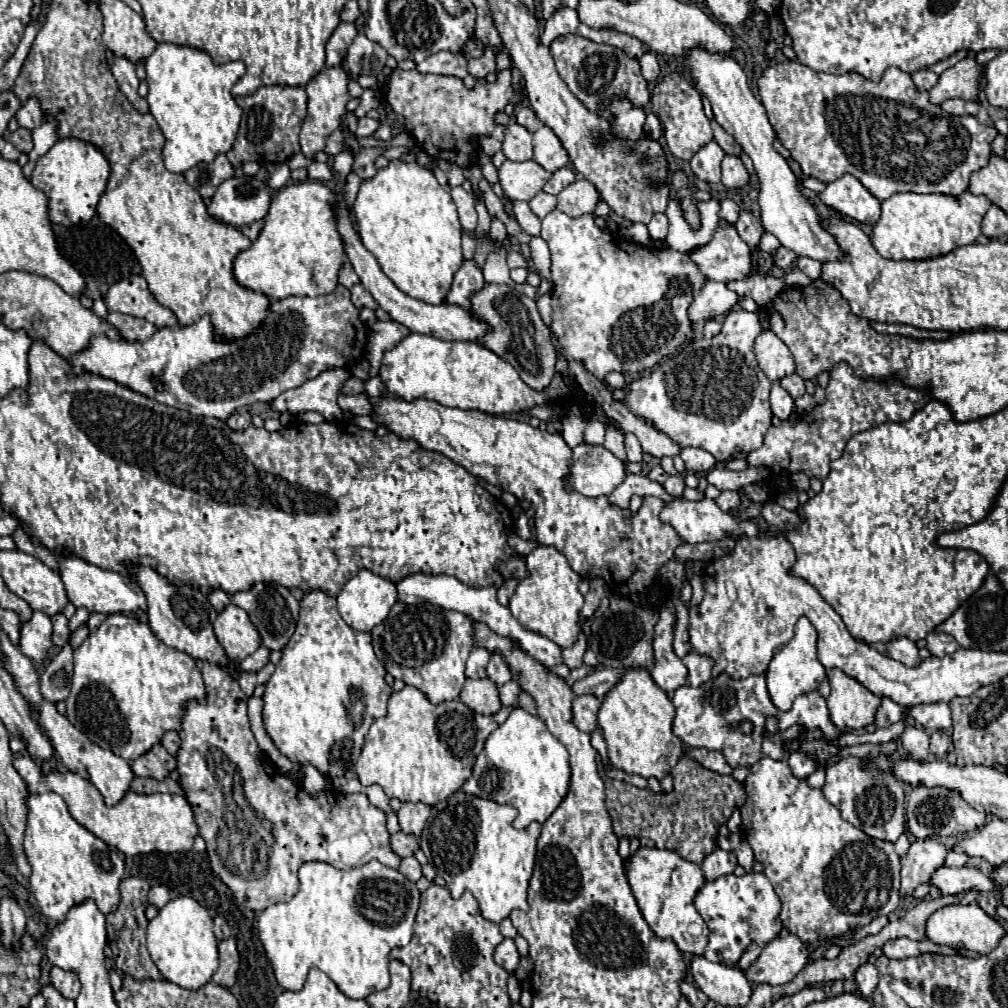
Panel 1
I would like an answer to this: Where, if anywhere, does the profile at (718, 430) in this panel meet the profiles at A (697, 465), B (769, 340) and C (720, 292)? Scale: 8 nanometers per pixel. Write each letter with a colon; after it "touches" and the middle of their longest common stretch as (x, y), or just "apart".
A: touches (702, 449)
B: touches (757, 360)
C: touches (728, 311)

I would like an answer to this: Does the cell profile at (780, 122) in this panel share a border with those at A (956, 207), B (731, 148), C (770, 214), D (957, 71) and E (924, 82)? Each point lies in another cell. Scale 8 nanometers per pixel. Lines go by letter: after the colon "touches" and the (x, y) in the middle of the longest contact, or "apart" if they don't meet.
A: touches (925, 193)
B: apart
C: touches (768, 118)
D: touches (931, 102)
E: touches (915, 85)

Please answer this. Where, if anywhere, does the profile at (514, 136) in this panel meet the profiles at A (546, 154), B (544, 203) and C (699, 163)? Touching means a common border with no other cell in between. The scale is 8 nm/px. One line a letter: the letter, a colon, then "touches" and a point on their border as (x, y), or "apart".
A: touches (532, 146)
B: apart
C: apart

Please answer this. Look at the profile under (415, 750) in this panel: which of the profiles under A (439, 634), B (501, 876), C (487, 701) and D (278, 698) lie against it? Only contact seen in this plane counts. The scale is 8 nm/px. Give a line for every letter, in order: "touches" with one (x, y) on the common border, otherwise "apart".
A: touches (427, 697)
B: touches (447, 798)
C: touches (470, 707)
D: touches (369, 728)

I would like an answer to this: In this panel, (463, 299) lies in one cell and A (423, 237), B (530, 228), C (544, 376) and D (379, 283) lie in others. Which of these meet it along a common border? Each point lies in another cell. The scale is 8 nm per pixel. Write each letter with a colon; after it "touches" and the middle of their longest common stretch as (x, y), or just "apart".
A: touches (453, 280)
B: apart
C: touches (472, 293)
D: touches (457, 305)

